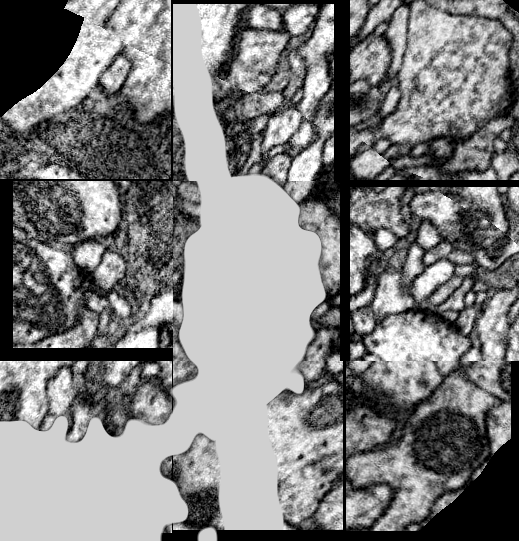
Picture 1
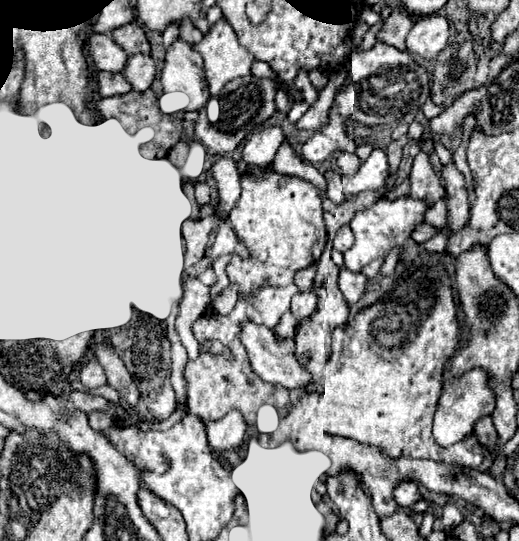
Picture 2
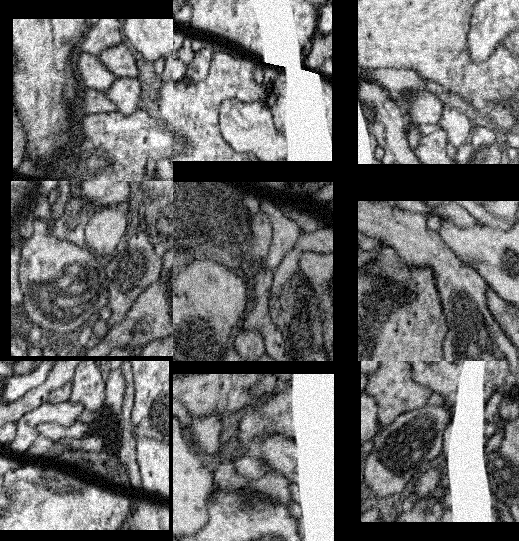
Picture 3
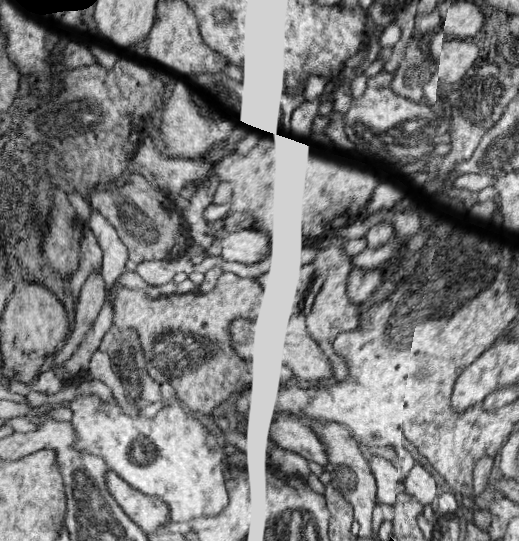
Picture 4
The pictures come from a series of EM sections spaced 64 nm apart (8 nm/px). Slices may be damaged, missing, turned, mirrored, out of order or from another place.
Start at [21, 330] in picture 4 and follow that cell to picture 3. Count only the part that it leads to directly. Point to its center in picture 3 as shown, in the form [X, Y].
[208, 301]

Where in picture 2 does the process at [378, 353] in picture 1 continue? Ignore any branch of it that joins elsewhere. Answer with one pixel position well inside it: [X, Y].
[378, 230]

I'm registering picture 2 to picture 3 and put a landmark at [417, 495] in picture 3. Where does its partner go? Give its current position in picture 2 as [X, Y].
[251, 157]

